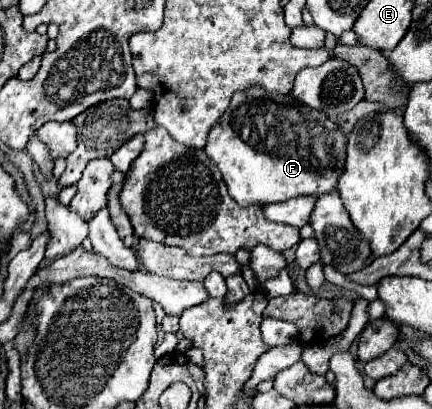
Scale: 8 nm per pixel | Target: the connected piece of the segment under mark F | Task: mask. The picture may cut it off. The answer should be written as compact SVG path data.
M254 86L254 90L248 92L248 102L228 108L224 112L224 118L218 122L218 126L212 128L212 132L208 134L206 154L218 164L224 182L228 184L228 190L232 198L238 202L238 206L242 208L248 208L252 204L264 206L264 214L272 222L302 228L310 224L310 214L316 204L314 196L328 194L336 188L346 162L346 142L348 138L340 130L338 122L330 120L324 112L312 110L288 94L270 94L264 88Z

